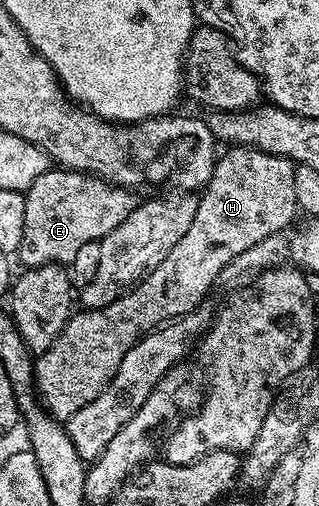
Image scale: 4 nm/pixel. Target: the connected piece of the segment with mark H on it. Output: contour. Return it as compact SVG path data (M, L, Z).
M248 145L225 148L217 156L211 179L199 194L200 202L194 223L190 223L186 235L182 235L182 239L174 243L174 251L170 251L170 255L166 255L166 259L162 259L162 263L158 263L158 267L154 267L143 281L114 299L114 303L101 309L81 308L73 312L52 346L35 358L34 384L44 408L57 419L67 419L86 407L114 379L126 353L144 336L203 306L206 301L204 296L211 291L212 284L221 280L223 269L232 260L237 259L242 251L249 250L254 243L262 243L262 239L283 234L283 229L298 214L294 195L295 170L294 162L278 153L252 149Z

